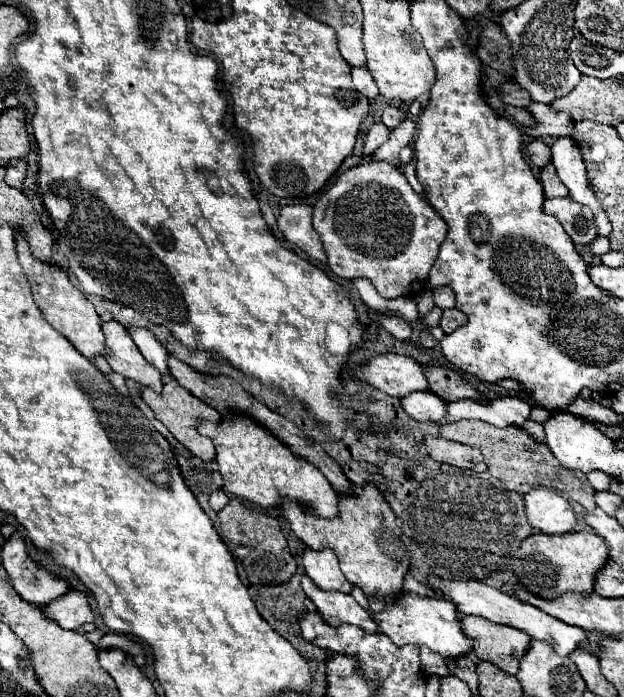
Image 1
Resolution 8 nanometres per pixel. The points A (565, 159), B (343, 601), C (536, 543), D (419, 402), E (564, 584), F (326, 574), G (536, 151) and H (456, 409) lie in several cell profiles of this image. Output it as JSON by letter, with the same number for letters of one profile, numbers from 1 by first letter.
{"A":1,"B":2,"C":3,"D":4,"E":3,"F":5,"G":6,"H":7}

